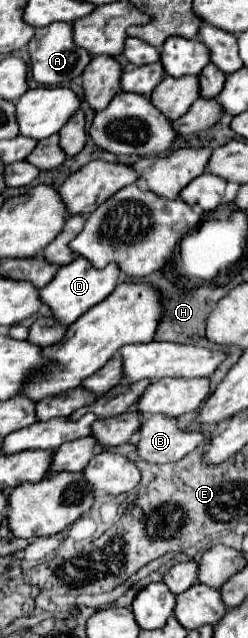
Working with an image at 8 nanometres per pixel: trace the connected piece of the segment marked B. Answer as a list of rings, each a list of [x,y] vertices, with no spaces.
[[[147,416],[139,426],[135,446],[141,460],[167,464],[181,460],[201,440],[203,436],[199,432],[181,432],[177,420],[167,420],[167,416]]]

